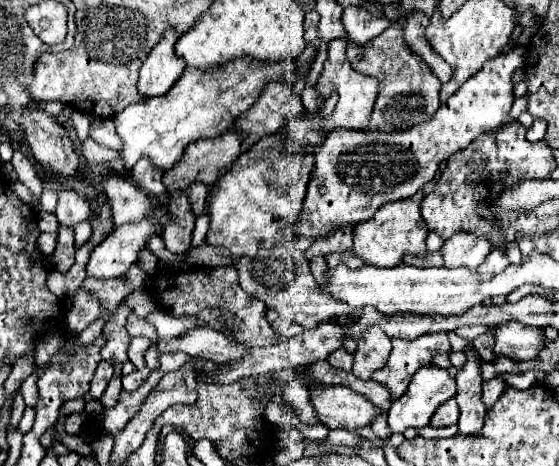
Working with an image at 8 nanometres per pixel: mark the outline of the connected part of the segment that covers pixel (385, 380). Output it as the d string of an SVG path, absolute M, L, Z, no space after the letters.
M423 334L415 340L393 340L393 350L385 368L373 372L371 380L387 386L391 398L397 400L407 392L415 370L431 364L431 358L437 352L447 354L447 336L443 334Z

